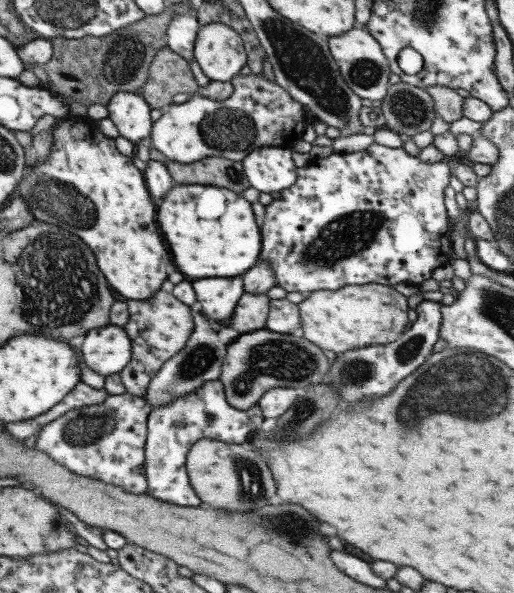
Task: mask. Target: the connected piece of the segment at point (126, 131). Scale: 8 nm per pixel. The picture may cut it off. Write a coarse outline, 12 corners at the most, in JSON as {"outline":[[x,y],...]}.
{"outline":[[139,92],[106,102],[118,135],[137,146],[149,136],[150,106]]}

